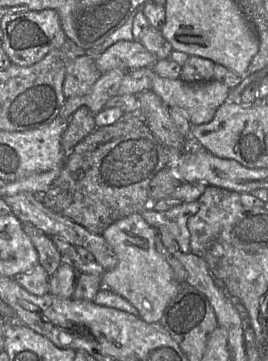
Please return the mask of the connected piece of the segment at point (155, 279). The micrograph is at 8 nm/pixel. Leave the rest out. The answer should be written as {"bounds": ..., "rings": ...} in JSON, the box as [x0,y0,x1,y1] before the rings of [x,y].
{"bounds":[102,213,182,324],"rings":[[[133,213],[111,224],[102,235],[118,259],[117,266],[102,275],[102,287],[129,301],[143,321],[149,324],[160,322],[166,307],[178,295],[182,285],[175,281],[170,265],[156,248],[156,230],[140,213]]]}

